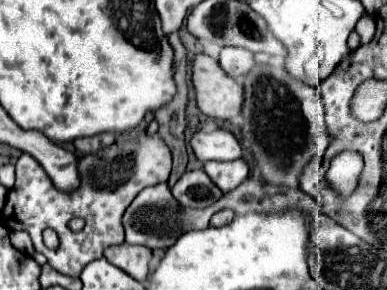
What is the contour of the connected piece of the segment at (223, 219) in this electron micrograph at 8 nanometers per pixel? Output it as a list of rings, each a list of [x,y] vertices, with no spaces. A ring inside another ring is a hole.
[[[222,209],[222,211],[218,211],[218,213],[212,217],[210,225],[212,225],[212,227],[224,227],[224,225],[228,225],[232,219],[234,219],[234,211],[232,211],[232,209]]]

